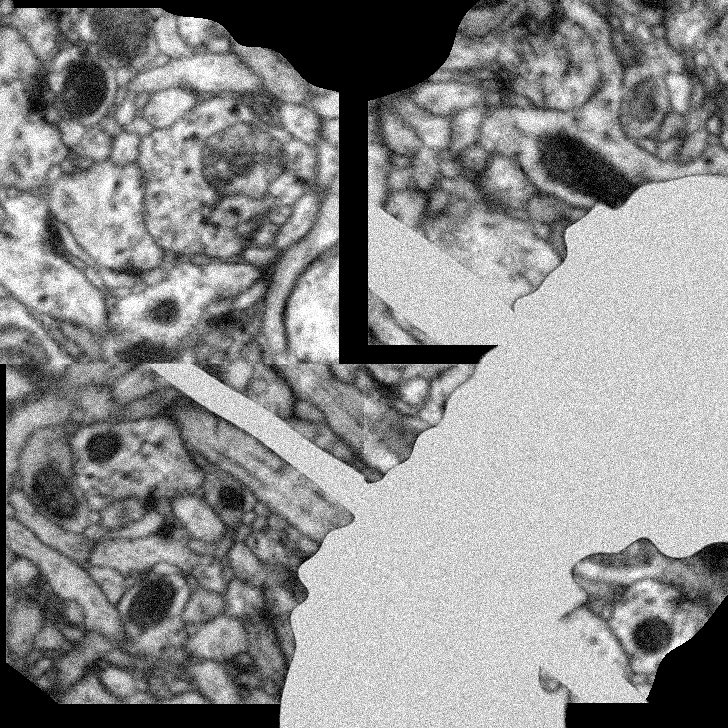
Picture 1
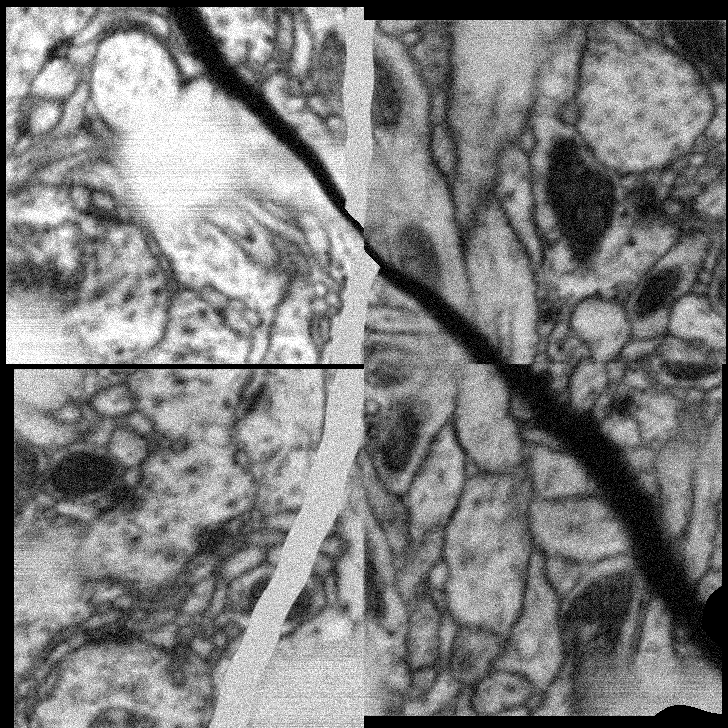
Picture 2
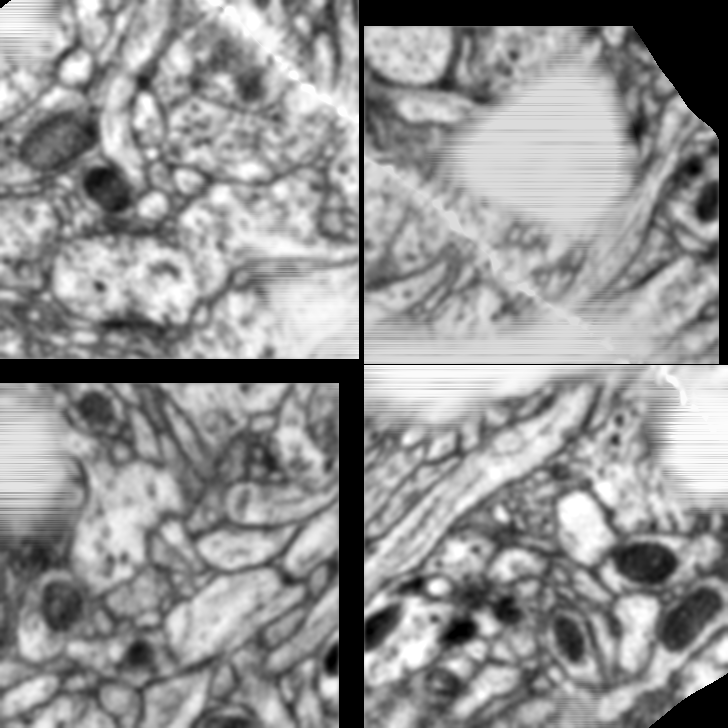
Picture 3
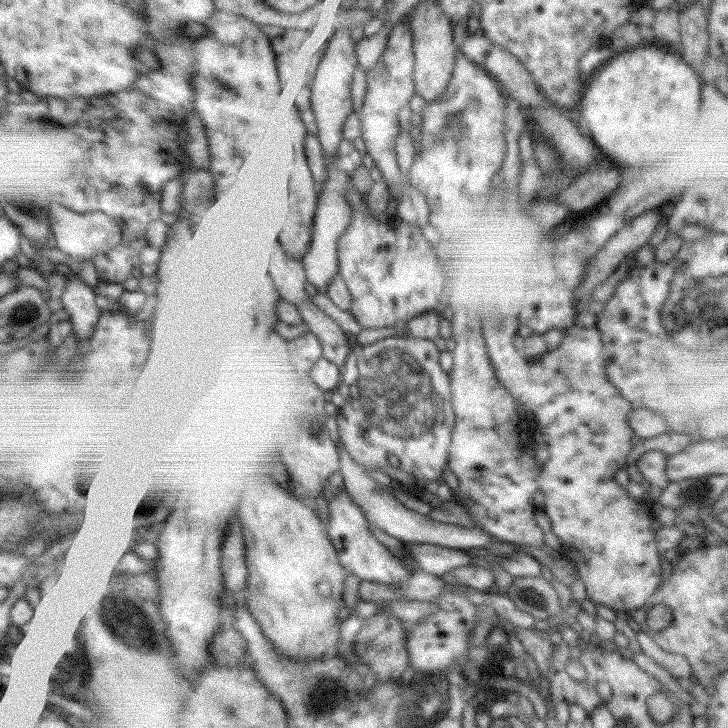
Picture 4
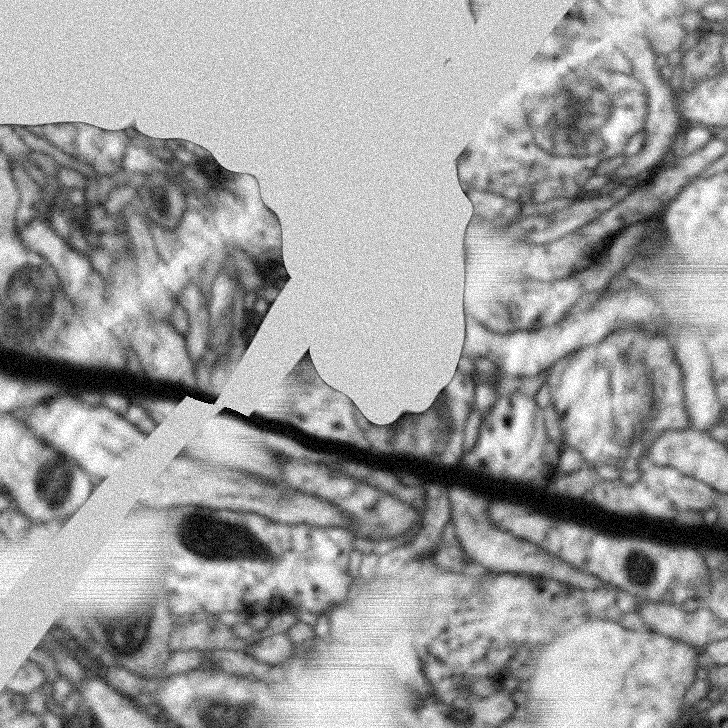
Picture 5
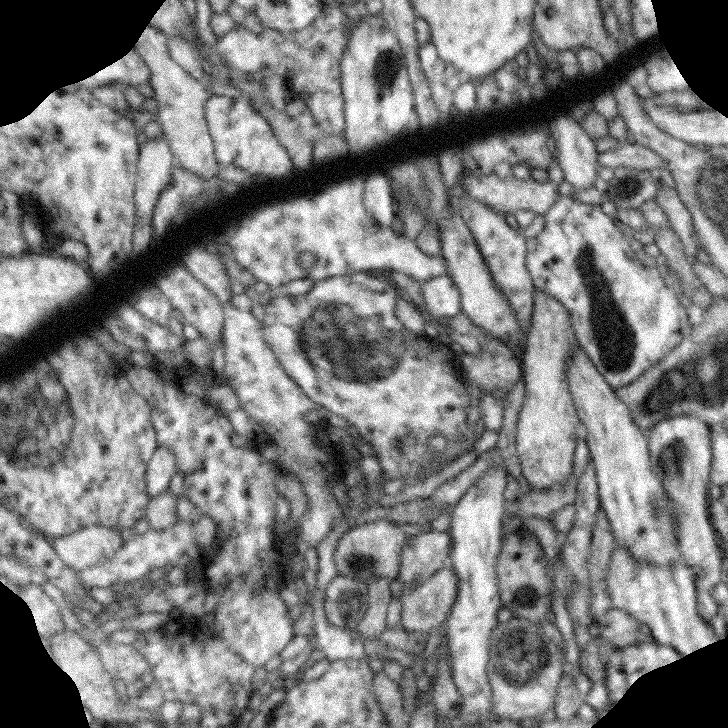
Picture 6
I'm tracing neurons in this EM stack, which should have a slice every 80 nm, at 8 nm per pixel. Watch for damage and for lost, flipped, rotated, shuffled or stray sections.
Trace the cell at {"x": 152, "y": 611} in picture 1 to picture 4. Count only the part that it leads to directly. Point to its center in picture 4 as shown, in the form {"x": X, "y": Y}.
{"x": 19, "y": 315}

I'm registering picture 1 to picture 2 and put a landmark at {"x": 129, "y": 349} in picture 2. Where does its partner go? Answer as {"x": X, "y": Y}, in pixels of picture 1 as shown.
{"x": 146, "y": 198}

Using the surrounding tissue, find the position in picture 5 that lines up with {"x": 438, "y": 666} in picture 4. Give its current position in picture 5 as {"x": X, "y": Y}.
{"x": 66, "y": 298}

